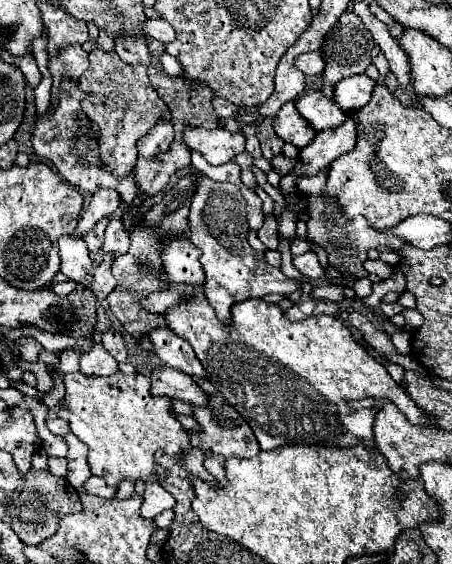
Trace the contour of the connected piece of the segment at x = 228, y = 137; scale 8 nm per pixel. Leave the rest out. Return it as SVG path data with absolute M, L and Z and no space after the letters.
M186 128L182 136L184 144L190 150L196 150L204 156L204 160L212 166L220 166L224 162L230 162L236 154L244 152L246 136L244 134L232 134L224 128Z

